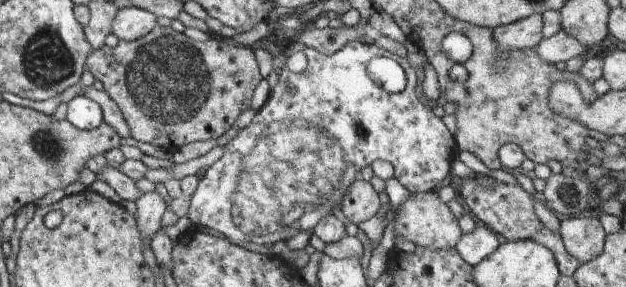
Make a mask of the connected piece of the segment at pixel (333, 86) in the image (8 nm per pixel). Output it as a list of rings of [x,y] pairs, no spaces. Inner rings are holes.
[[[359,41],[347,43],[331,55],[309,47],[303,52],[308,60],[307,68],[300,73],[288,68],[281,71],[278,85],[272,89],[251,124],[226,144],[223,156],[203,174],[193,196],[188,198],[188,217],[193,226],[211,229],[234,245],[288,241],[301,230],[313,228],[319,219],[331,213],[354,179],[360,176],[360,170],[375,160],[391,162],[395,177],[411,193],[433,191],[451,173],[451,163],[458,155],[454,135],[441,117],[433,114],[431,104],[421,98],[420,74],[408,60],[375,44]],[[377,57],[393,59],[403,66],[406,85],[401,92],[387,92],[370,77],[368,62]]]

